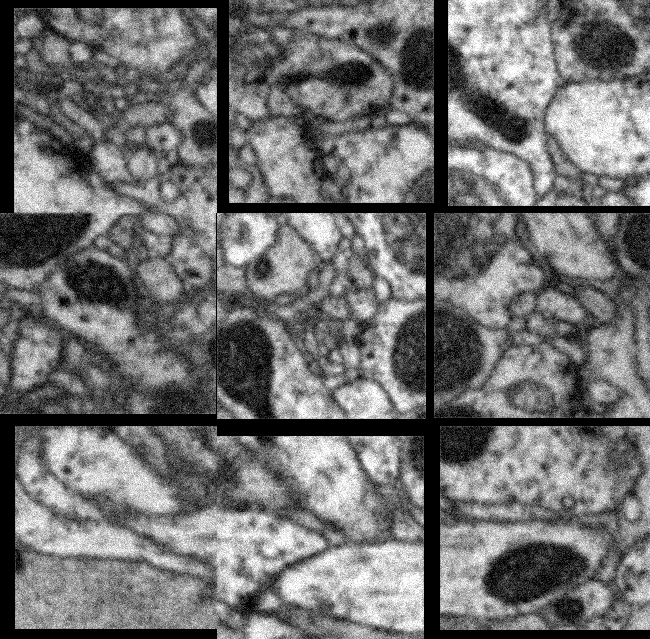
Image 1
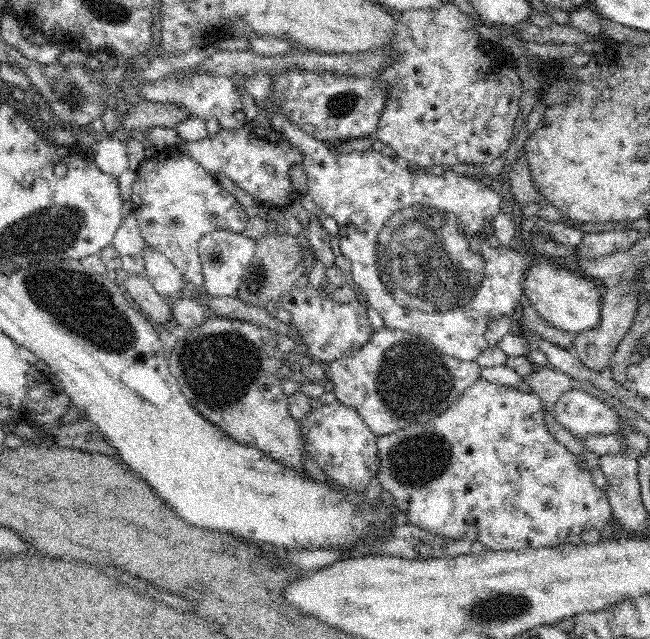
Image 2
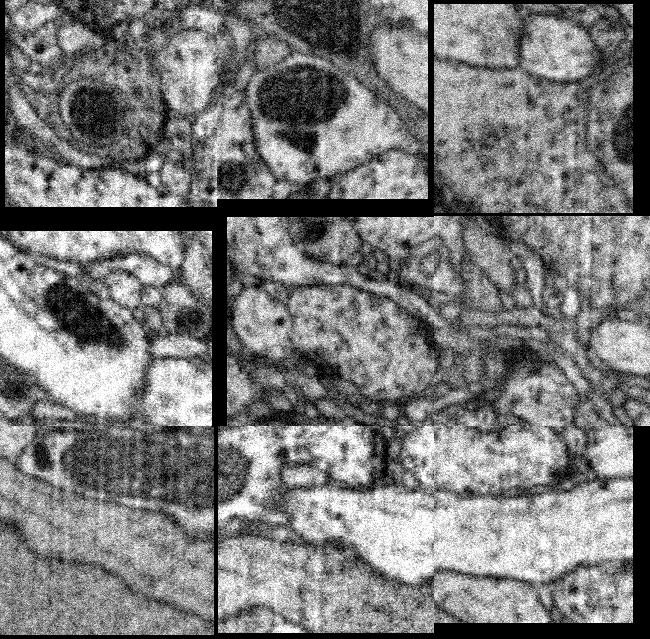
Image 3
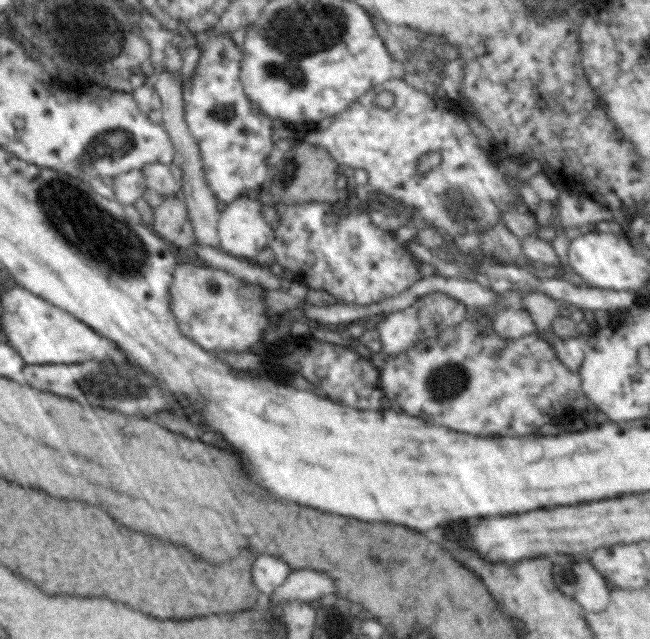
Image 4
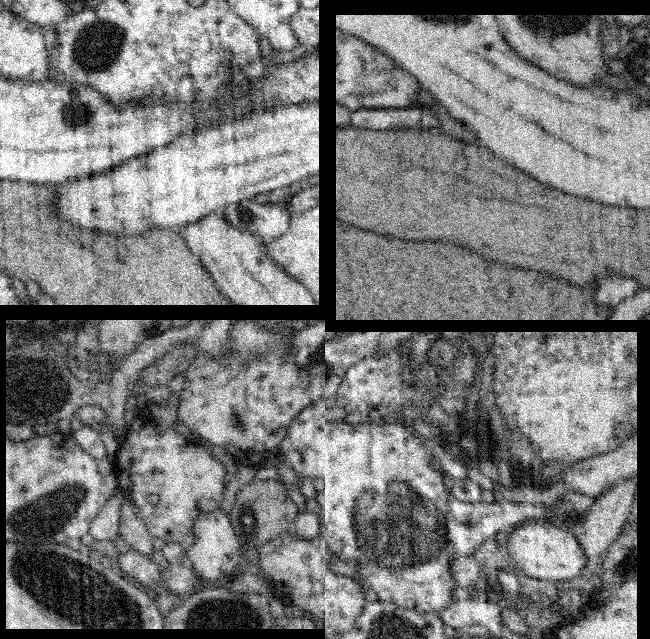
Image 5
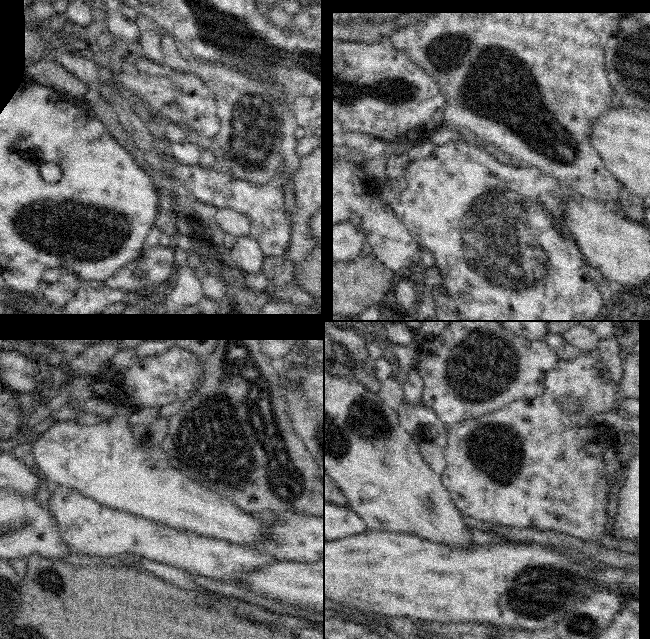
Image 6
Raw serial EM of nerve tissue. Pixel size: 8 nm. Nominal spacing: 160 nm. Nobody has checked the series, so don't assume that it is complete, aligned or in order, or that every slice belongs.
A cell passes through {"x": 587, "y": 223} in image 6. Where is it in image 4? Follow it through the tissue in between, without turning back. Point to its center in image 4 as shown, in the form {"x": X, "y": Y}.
{"x": 608, "y": 262}

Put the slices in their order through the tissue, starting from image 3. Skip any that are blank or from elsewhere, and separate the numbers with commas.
3, 4, 5, 2, 1, 6

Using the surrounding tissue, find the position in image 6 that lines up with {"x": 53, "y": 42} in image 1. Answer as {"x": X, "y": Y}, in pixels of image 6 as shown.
{"x": 108, "y": 11}

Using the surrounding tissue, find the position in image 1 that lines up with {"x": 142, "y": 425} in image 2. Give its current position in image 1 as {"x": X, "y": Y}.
{"x": 174, "y": 401}

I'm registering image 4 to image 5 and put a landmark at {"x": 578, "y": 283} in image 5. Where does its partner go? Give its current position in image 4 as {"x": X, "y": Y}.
{"x": 223, "y": 571}

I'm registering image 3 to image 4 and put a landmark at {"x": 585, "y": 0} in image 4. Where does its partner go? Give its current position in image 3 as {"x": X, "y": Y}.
{"x": 569, "y": 81}

